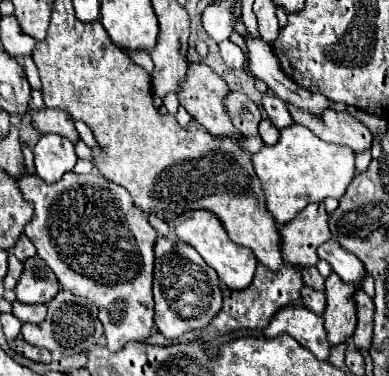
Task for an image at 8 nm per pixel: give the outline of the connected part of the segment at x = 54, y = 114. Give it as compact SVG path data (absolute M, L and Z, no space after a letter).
M41 109L41 111L31 111L31 125L39 131L39 133L59 133L63 137L67 137L71 143L75 143L79 139L73 119L65 109Z

